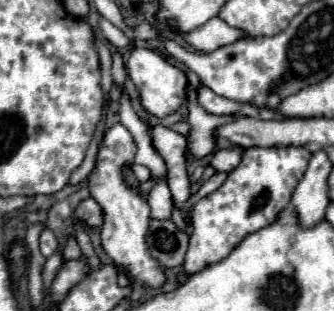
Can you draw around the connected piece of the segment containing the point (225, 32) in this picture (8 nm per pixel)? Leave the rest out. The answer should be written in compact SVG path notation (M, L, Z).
M214 17L206 25L198 27L192 33L184 33L182 37L198 51L214 51L222 45L238 41L242 37L242 31L228 27L220 17Z

